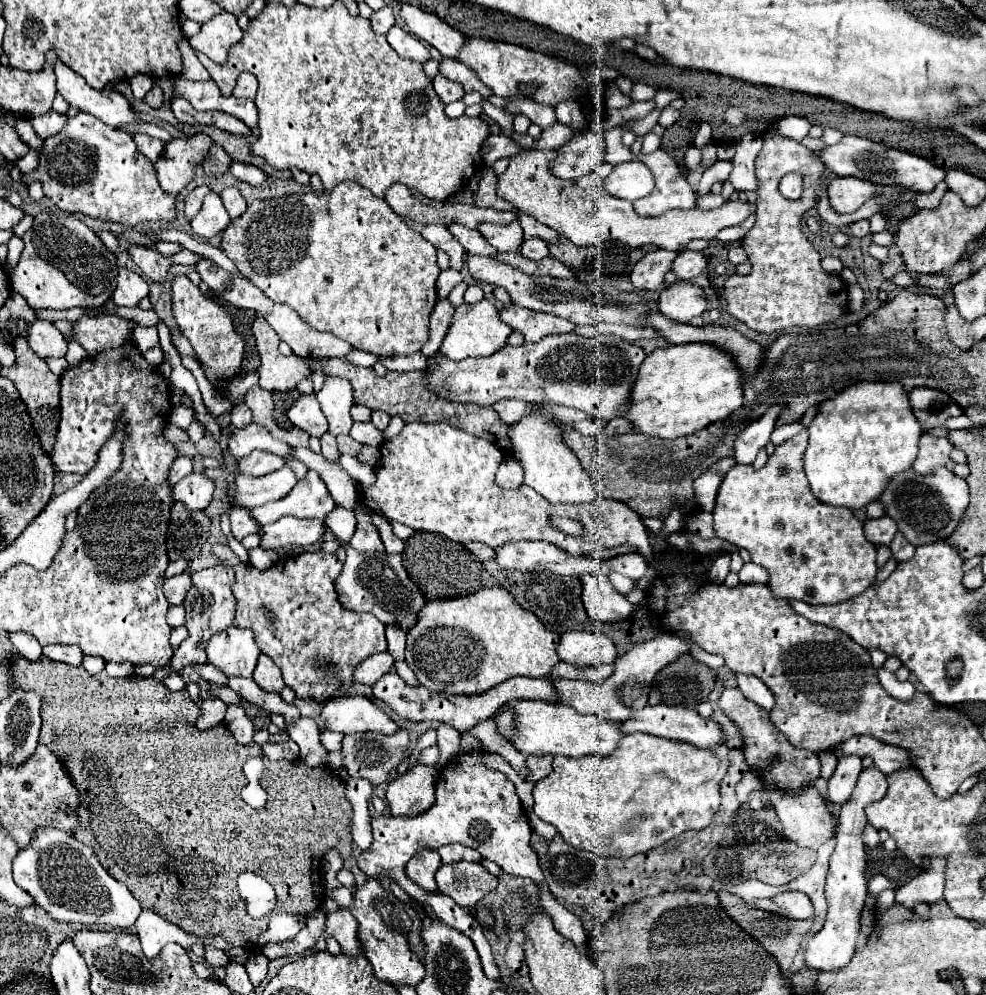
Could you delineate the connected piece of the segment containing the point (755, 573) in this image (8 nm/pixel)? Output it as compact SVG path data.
M752 561L744 563L744 567L742 567L742 571L738 573L738 577L740 577L742 583L762 583L762 585L768 583L768 573L766 573L766 569L760 569L760 565L754 565Z

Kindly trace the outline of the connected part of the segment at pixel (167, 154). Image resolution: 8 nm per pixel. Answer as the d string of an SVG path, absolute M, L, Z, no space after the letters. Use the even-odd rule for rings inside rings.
M196 133L166 143L162 157L154 165L160 187L166 193L180 193L194 179L194 171L206 159L210 145L214 145L214 141L210 141L206 133Z

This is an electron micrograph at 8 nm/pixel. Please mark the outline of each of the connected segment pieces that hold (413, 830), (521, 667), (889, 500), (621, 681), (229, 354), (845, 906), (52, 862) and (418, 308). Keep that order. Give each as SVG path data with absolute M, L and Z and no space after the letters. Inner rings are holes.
M470 751L470 753L458 753L450 763L446 763L438 771L438 783L436 783L436 803L416 815L416 817L392 817L392 815L378 815L372 817L372 835L374 841L368 851L364 851L358 857L358 867L370 875L388 875L398 881L398 885L414 897L418 903L426 903L436 911L436 915L450 927L462 931L466 937L476 941L478 937L484 937L482 929L474 923L468 909L462 909L446 895L428 895L428 891L416 887L406 875L404 867L406 863L416 855L420 849L438 849L442 845L450 843L462 843L472 849L476 849L484 859L490 859L498 863L504 873L514 873L520 877L530 877L538 881L540 885L540 901L542 907L550 913L552 923L556 931L560 931L564 937L568 937L578 949L586 951L588 947L588 933L584 931L580 919L564 909L548 891L548 885L544 881L544 875L538 867L538 855L530 849L530 825L528 817L524 813L524 807L520 803L520 797L516 793L514 783L500 771L486 767L480 759L486 757L488 751Z
M486 587L466 597L428 601L418 617L418 623L408 631L406 663L410 669L414 669L418 681L426 689L466 695L484 693L486 689L492 689L510 677L548 677L554 665L560 663L556 651L558 641L560 635L548 631L534 613L520 607L512 593L502 587Z
M940 467L930 475L918 475L908 469L898 473L888 483L880 501L886 505L886 513L898 523L898 529L912 545L926 545L938 539L946 539L954 533L968 505L968 485L962 477L954 475L946 467Z
M660 635L652 641L634 645L628 653L616 659L614 673L600 683L594 681L570 681L570 679L552 679L554 689L558 689L558 701L560 705L576 707L580 713L592 713L600 715L602 719L614 719L614 721L626 721L634 711L640 711L648 703L648 693L654 675L674 659L678 659L682 653L688 653L688 645L680 641L676 635Z
M178 275L172 283L172 301L174 301L174 317L180 325L184 337L194 347L196 355L206 367L206 377L234 377L240 369L244 355L244 341L232 327L230 315L212 299L208 299L186 275Z
M870 765L868 769L862 769L856 789L850 795L850 801L846 801L846 805L842 805L840 809L840 819L838 819L838 843L836 849L830 857L830 871L828 871L828 879L826 879L826 901L828 901L828 917L824 927L810 939L808 949L806 949L806 965L810 969L818 969L818 971L830 971L830 969L838 969L850 963L854 951L856 951L856 941L860 935L860 921L862 921L862 911L866 907L866 887L868 881L864 877L864 867L866 867L866 853L864 853L864 843L862 843L862 831L866 825L866 815L864 815L864 807L872 801L882 799L882 795L886 793L888 785L886 785L886 777L882 771L878 771L874 765Z
M42 829L30 841L30 847L20 849L14 859L14 881L22 885L34 901L46 909L52 919L92 925L108 925L128 929L136 923L142 907L138 899L106 873L94 851L80 843L70 833L58 829Z
M342 181L338 185L338 189L334 189L328 195L324 195L324 193L296 193L296 195L286 195L280 199L252 201L248 205L246 213L242 217L230 221L230 225L224 229L220 249L236 263L236 267L256 287L260 287L266 293L266 297L270 297L276 303L290 305L302 317L302 321L306 321L310 327L314 327L318 331L328 331L342 341L350 341L350 345L354 349L374 353L376 357L394 357L394 355L412 355L412 353L420 351L422 345L426 343L426 337L430 333L428 319L430 319L430 313L432 313L436 299L438 299L436 289L434 289L434 283L440 275L440 269L436 265L436 247L426 243L426 239L422 239L422 235L418 231L414 231L402 217L398 217L390 209L390 205L386 205L384 199L374 197L374 193L370 193L368 189L364 189L362 185L358 185L354 181Z

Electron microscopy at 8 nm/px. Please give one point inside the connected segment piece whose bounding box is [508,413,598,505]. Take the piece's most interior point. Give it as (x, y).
(551, 468)

